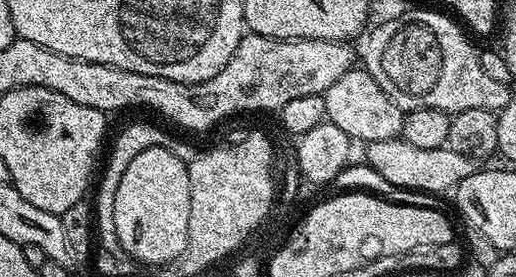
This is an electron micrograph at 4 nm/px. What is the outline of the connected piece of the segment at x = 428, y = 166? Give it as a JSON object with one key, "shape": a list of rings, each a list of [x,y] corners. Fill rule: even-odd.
{"shape":[[[400,136],[389,140],[377,140],[366,143],[366,165],[377,172],[377,176],[385,176],[389,184],[399,186],[402,190],[421,190],[425,194],[442,196],[443,193],[454,191],[455,187],[465,180],[465,176],[474,174],[477,166],[474,161],[461,152],[453,152],[446,148],[413,148]]]}

